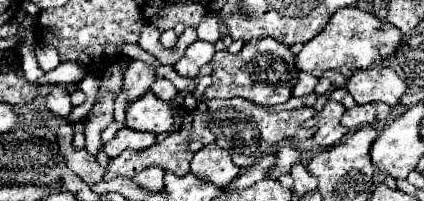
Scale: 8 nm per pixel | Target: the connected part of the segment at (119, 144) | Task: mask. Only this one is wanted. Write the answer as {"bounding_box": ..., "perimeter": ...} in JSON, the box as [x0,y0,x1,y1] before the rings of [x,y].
{"bounding_box":[104,129,156,159],"perimeter":[[[120,129],[114,139],[110,139],[104,147],[104,153],[114,159],[118,157],[122,151],[130,149],[130,151],[142,151],[142,149],[148,149],[156,143],[156,135],[154,133],[142,133],[142,131],[134,131],[134,129]]]}

